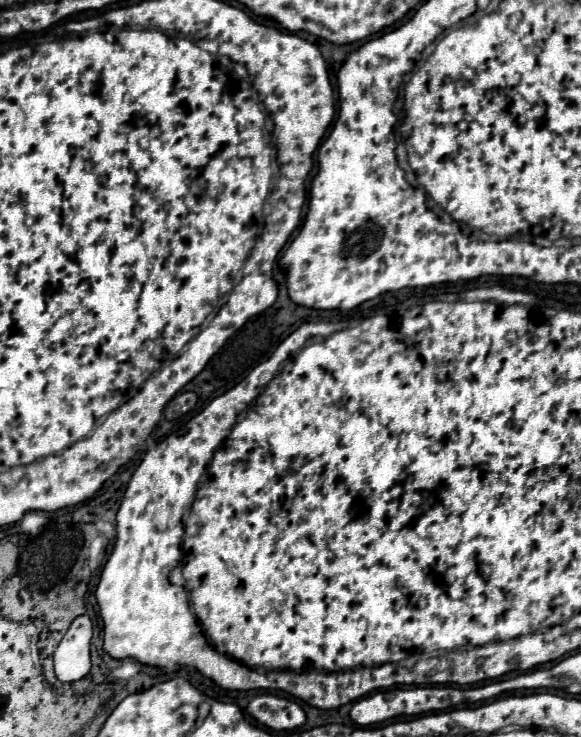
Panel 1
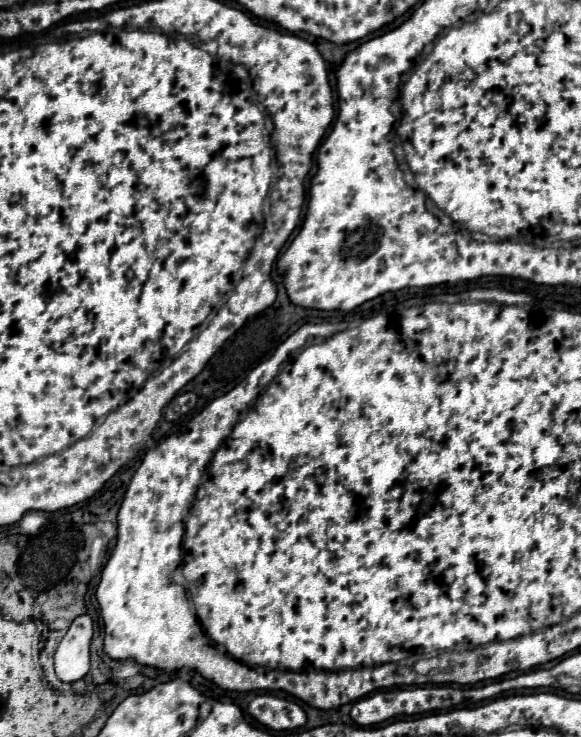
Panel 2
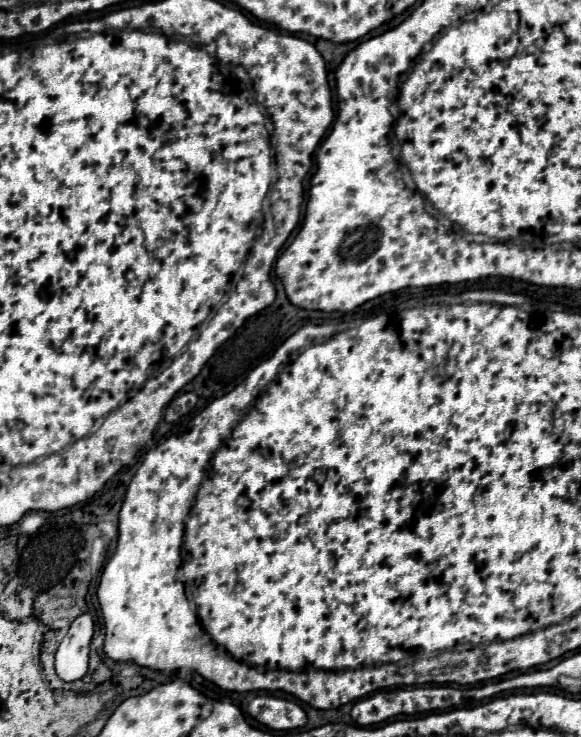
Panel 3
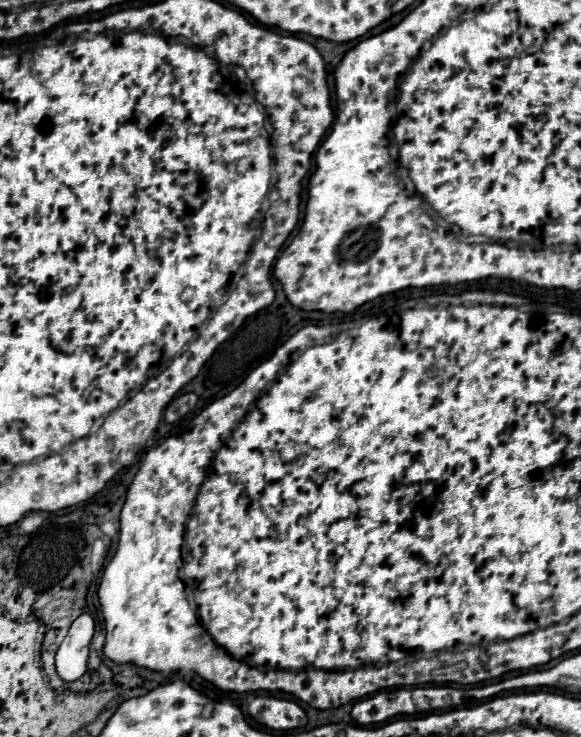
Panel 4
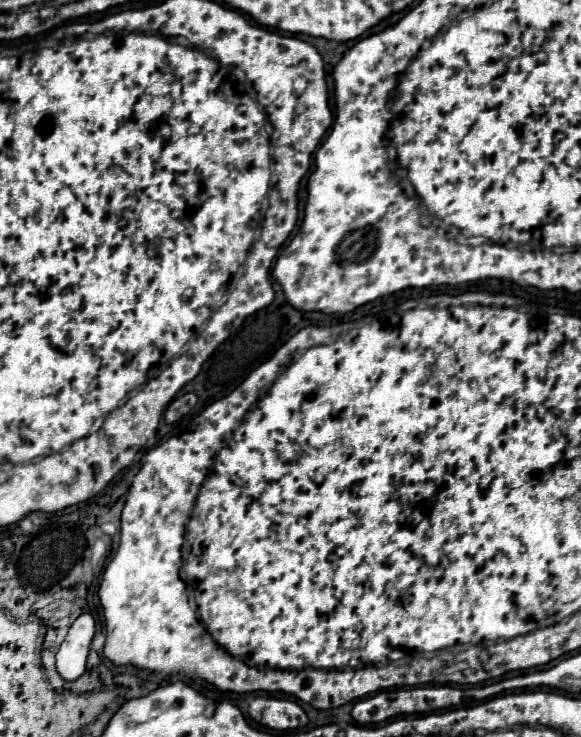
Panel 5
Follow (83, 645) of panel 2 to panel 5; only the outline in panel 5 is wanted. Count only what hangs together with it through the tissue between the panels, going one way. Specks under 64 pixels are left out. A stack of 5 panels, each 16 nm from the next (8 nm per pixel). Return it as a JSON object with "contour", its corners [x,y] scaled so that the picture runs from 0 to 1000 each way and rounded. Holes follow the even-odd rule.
{"contour":[[[155,833],[134,836],[120,849],[120,858],[96,887],[96,906],[110,923],[126,924],[145,915],[162,858],[165,849]]]}

